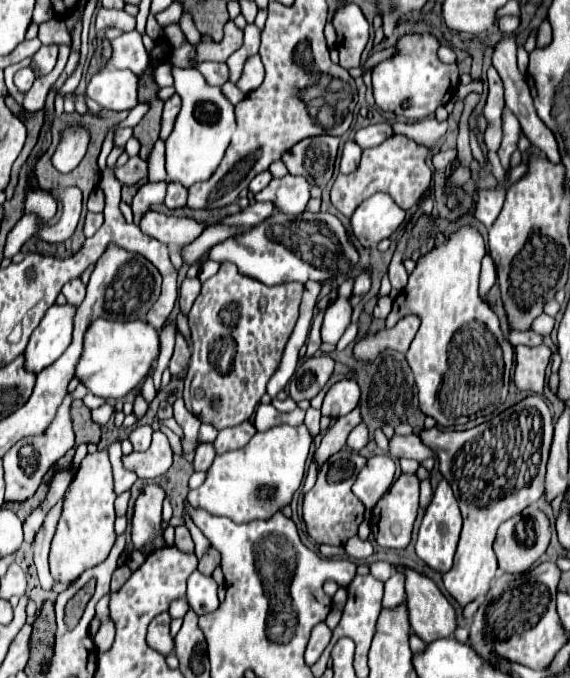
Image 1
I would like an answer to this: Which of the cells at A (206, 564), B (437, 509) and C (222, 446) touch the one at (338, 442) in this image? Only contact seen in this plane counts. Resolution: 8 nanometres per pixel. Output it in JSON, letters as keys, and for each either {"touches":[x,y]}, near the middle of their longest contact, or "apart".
{"A":"apart","B":"apart","C":"apart"}

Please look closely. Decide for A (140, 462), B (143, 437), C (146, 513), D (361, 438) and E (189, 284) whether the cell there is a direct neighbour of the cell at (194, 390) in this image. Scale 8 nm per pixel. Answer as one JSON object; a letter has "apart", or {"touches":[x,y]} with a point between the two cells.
{"A":"apart","B":"apart","C":"apart","D":"apart","E":{"touches":[195,297]}}

